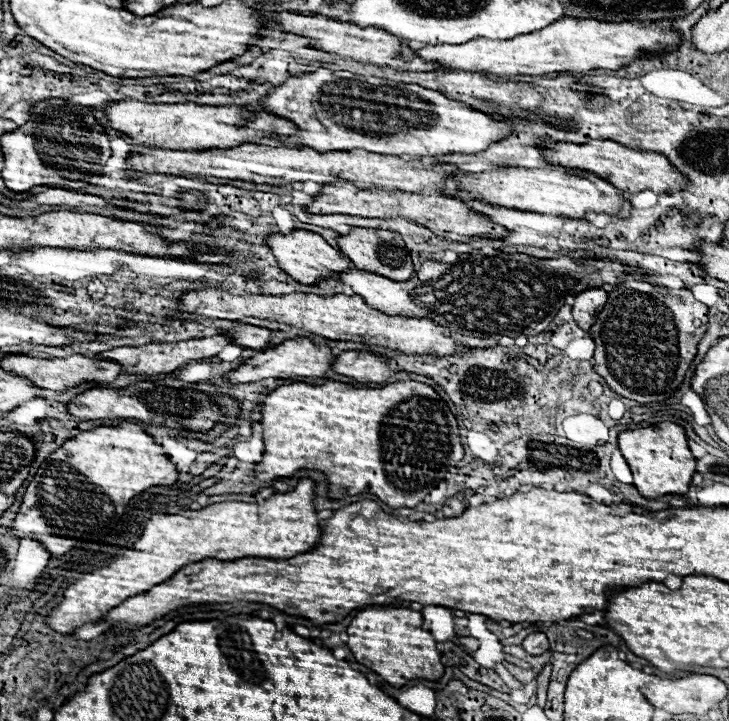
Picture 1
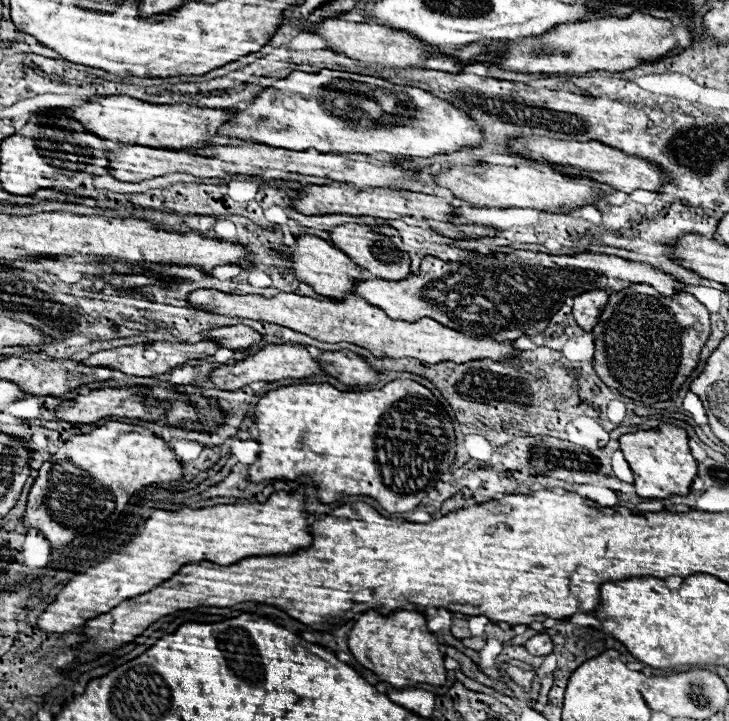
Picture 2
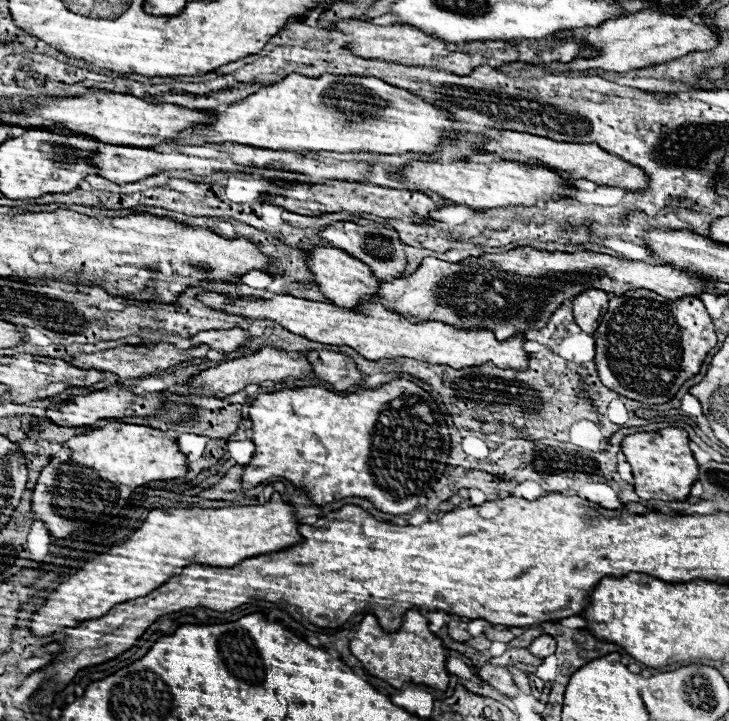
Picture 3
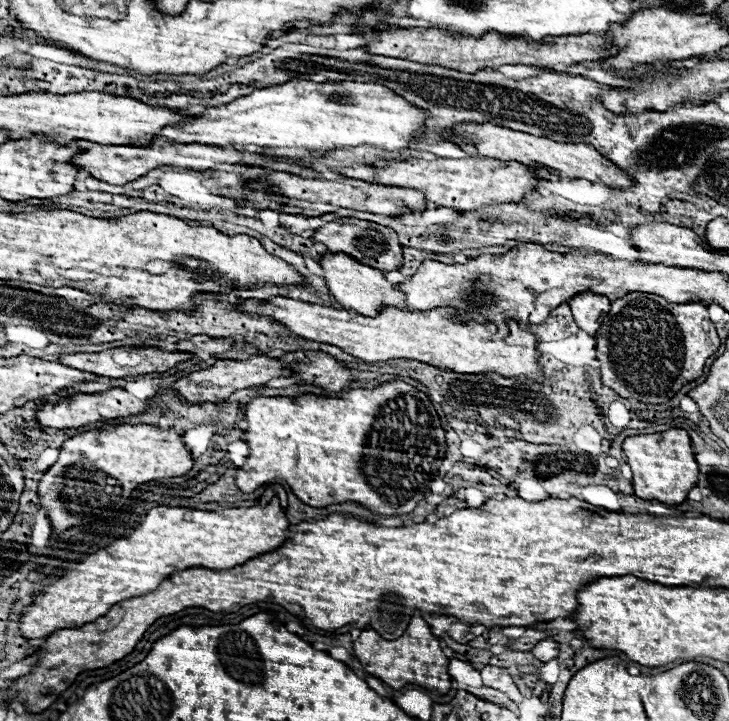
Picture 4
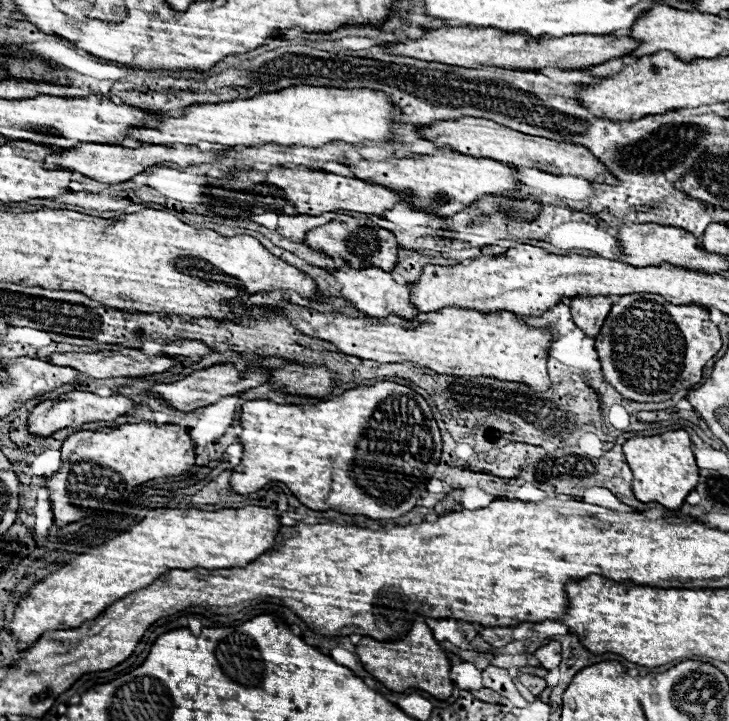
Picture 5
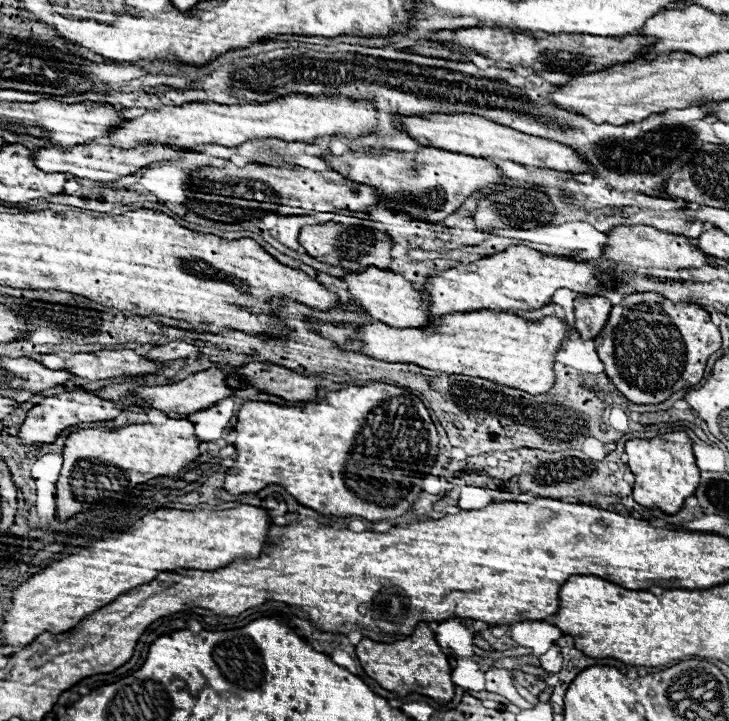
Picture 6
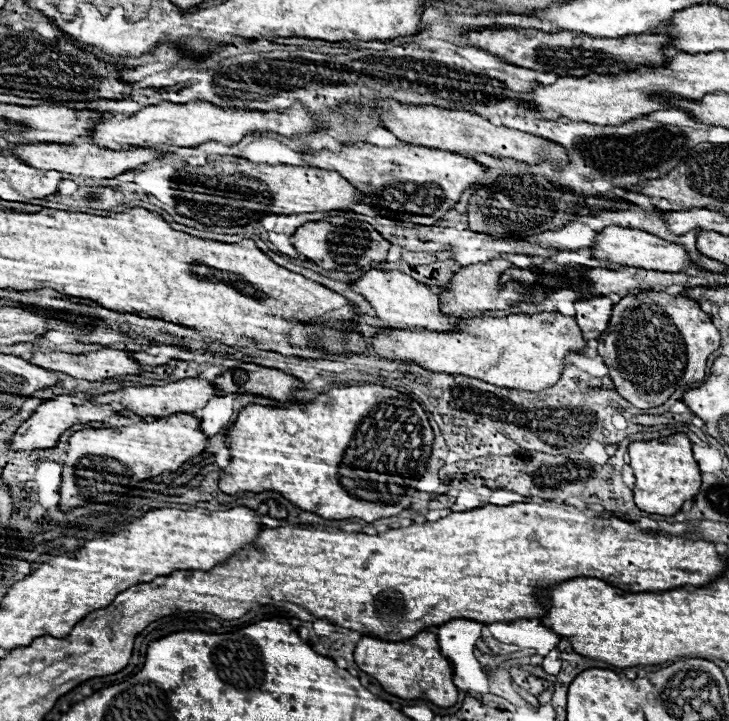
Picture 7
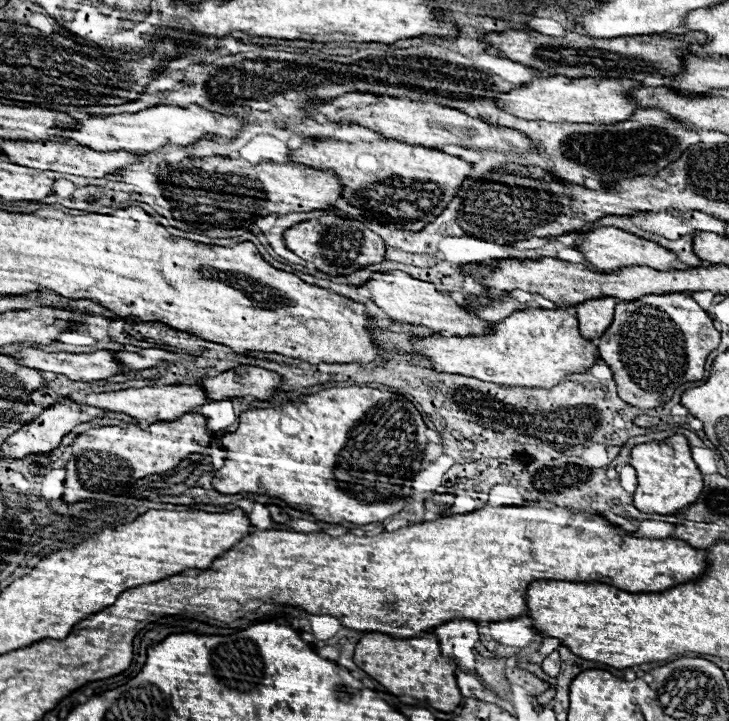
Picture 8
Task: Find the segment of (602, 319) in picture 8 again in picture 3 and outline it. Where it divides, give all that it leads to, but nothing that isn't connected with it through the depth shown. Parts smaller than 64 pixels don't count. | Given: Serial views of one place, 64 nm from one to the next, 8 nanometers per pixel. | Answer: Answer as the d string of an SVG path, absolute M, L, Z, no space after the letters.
M584 292L572 300L574 320L586 332L594 334L598 328L598 318L608 308L608 294L606 292Z

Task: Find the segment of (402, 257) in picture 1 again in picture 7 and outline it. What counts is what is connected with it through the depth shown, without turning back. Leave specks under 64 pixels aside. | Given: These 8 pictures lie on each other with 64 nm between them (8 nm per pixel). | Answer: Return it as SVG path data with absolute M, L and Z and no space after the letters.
M348 220L346 224L332 224L332 222L308 222L292 234L292 246L302 254L304 258L312 260L324 270L336 270L336 272L356 272L364 266L370 266L374 262L384 262L390 242L384 240L370 224Z

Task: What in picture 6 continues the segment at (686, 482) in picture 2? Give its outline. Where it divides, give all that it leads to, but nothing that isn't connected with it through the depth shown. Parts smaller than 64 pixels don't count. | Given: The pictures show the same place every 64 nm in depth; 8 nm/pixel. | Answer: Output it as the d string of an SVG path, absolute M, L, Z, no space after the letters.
M686 432L662 434L650 440L626 442L628 466L636 476L634 500L644 508L658 508L666 514L676 514L688 496L692 496L700 484L700 470L692 454L692 442Z

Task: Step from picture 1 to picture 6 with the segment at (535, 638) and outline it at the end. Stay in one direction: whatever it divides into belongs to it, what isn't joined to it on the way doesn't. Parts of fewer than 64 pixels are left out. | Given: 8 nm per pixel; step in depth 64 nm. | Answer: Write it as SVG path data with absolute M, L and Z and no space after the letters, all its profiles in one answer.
M552 646L546 654L540 656L540 666L550 672L550 674L556 674L560 672L562 668L562 656L560 656L560 648L558 646Z

